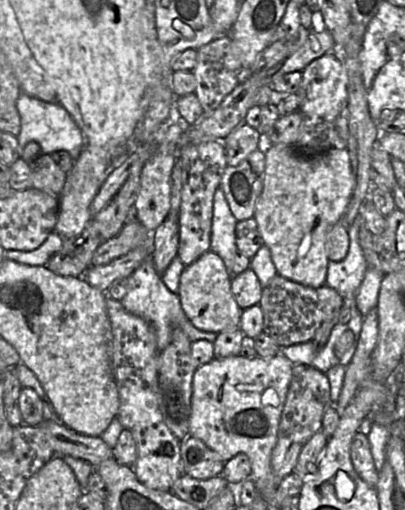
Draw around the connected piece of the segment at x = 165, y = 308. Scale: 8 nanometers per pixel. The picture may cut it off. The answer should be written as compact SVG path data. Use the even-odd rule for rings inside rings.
M152 256L146 258L143 263L127 278L129 289L121 300L123 307L130 313L143 318L153 329L157 349L161 352L171 341L171 330L173 325L178 325L186 333L191 342L207 340L213 343L217 333L205 332L193 326L185 315L178 294L168 290L161 280L161 275L155 270Z

